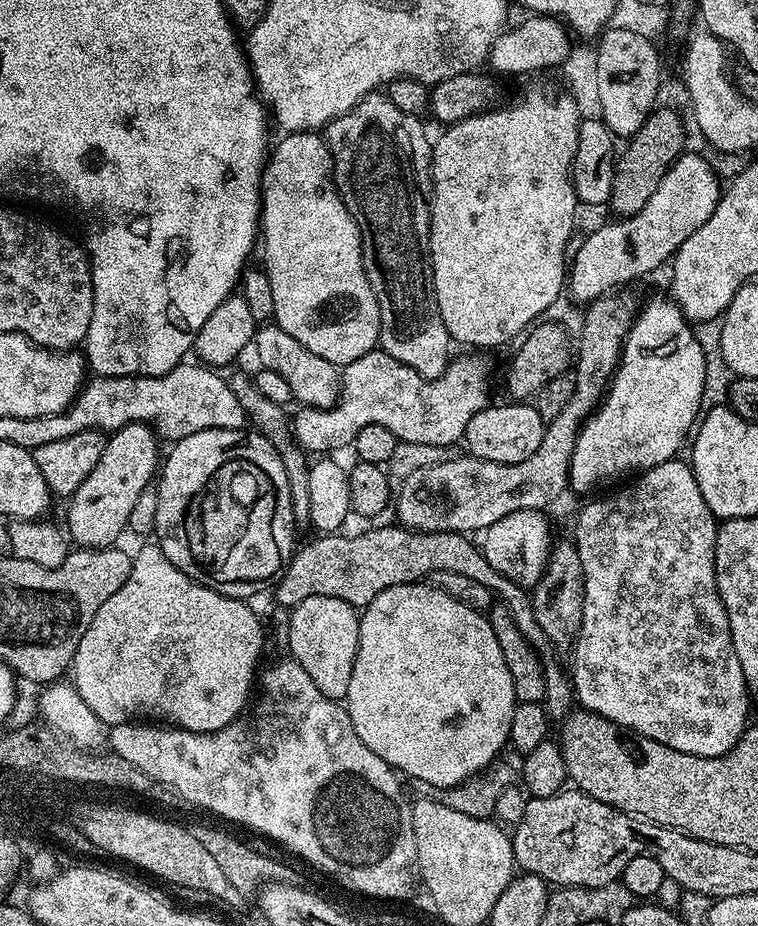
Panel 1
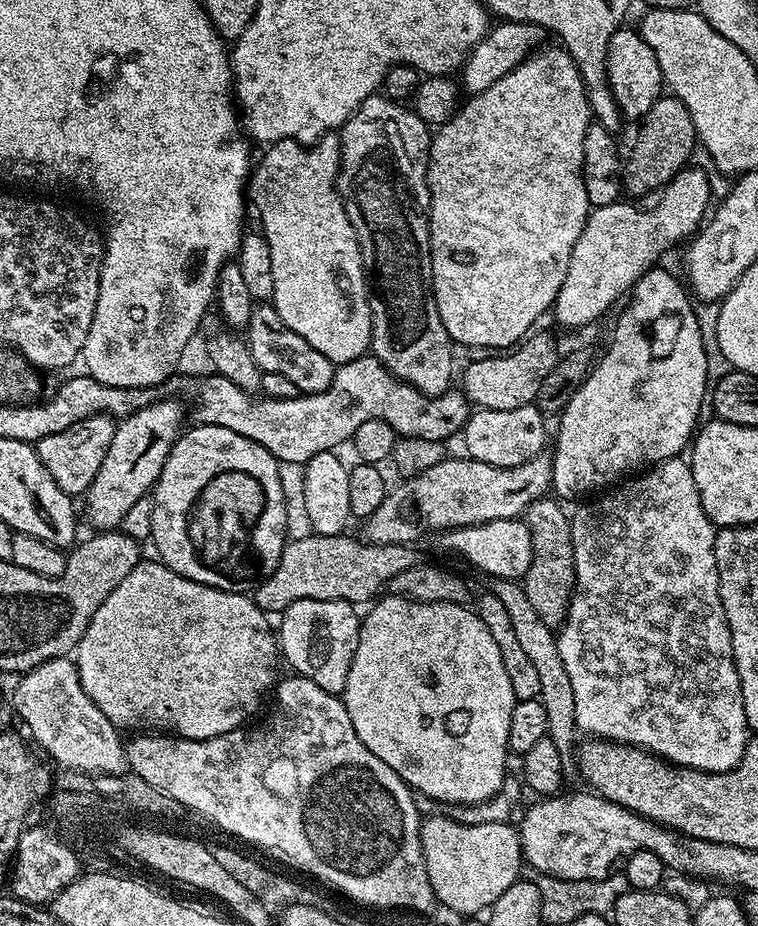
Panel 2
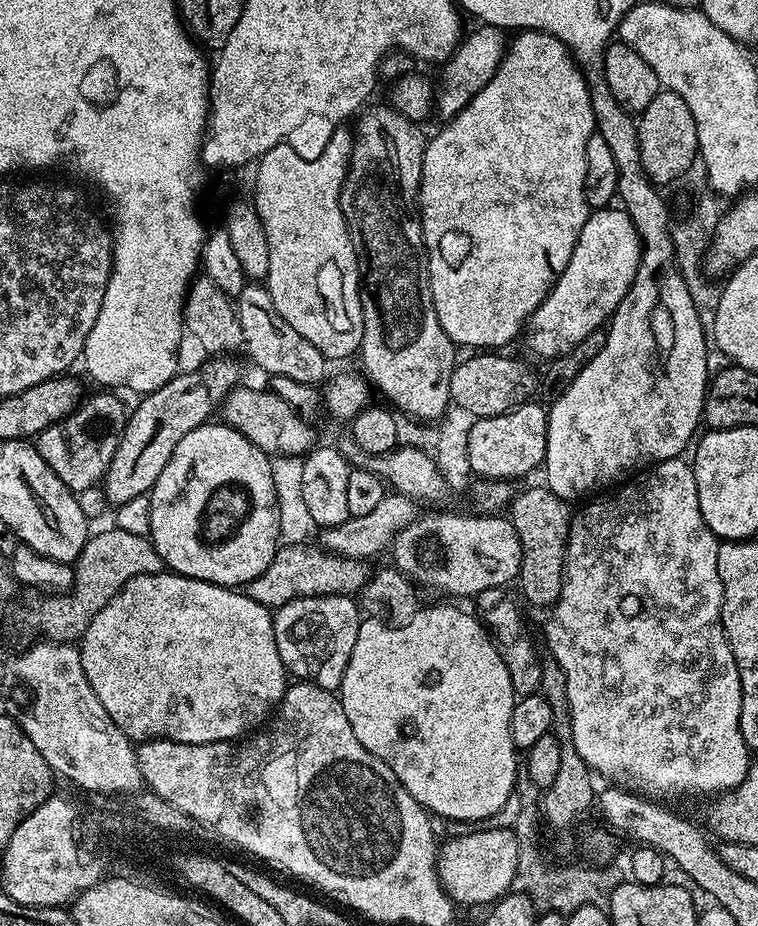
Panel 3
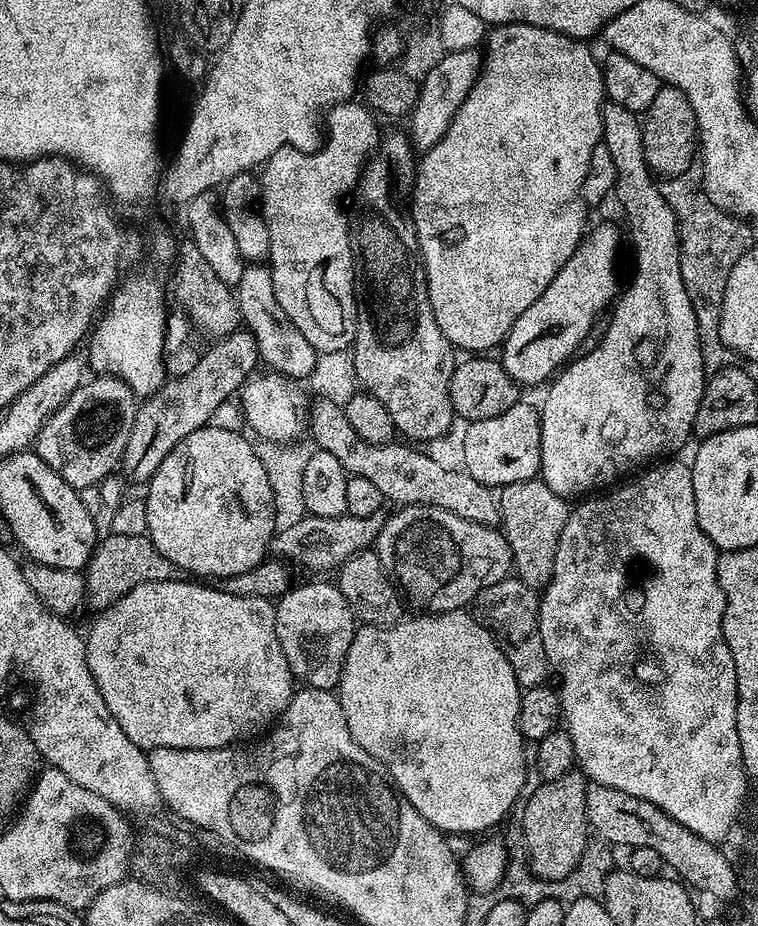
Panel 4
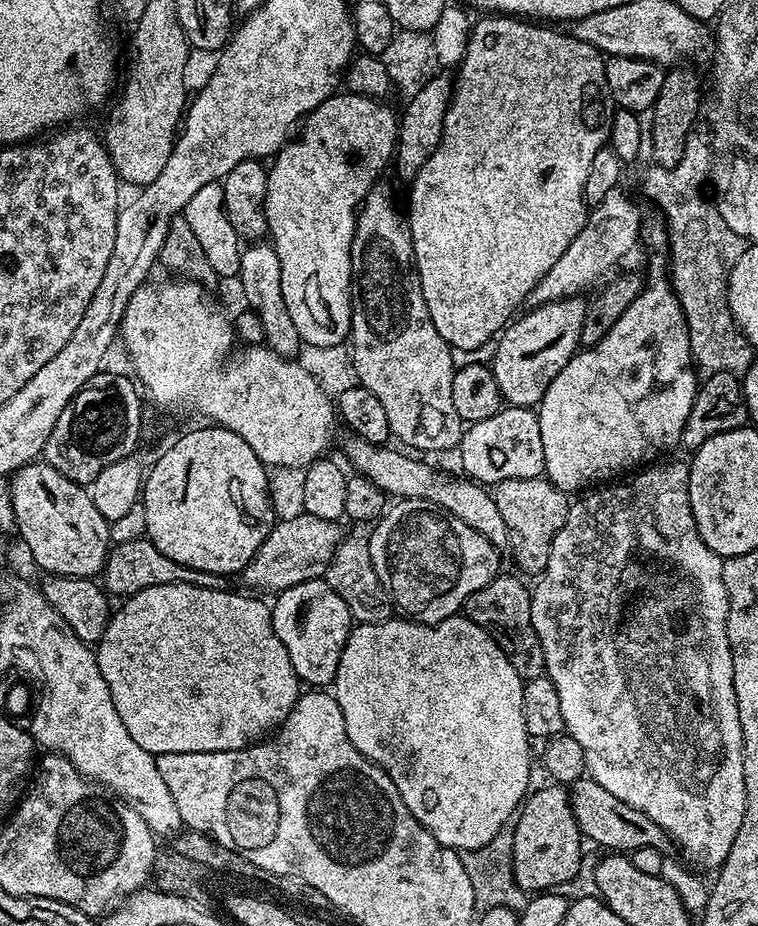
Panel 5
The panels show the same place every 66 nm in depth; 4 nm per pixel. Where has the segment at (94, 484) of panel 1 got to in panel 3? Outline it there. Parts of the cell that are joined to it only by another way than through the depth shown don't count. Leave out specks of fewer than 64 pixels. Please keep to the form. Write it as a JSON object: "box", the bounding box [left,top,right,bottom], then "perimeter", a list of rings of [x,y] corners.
{"box":[102,354,241,506],"perimeter":[[[216,354],[211,357],[212,364],[204,364],[197,372],[181,371],[173,380],[166,382],[158,390],[147,393],[144,400],[135,409],[131,409],[126,430],[122,434],[122,442],[118,442],[118,450],[114,450],[114,458],[110,458],[110,466],[106,470],[102,481],[104,496],[112,506],[122,502],[130,502],[130,498],[138,498],[151,493],[154,482],[158,482],[158,474],[162,474],[166,462],[170,462],[170,454],[174,454],[174,446],[190,434],[199,424],[209,423],[213,419],[212,411],[219,409],[224,403],[225,397],[234,389],[241,387],[240,364],[237,357],[232,354]]]}

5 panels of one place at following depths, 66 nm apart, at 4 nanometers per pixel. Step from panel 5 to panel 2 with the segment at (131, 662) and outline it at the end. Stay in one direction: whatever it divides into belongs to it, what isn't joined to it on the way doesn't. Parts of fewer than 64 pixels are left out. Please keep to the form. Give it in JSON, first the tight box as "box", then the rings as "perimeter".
{"box":[74,559,278,740],"perimeter":[[[141,559],[140,563],[134,566],[134,570],[130,570],[130,574],[126,574],[126,578],[122,578],[122,582],[114,586],[110,598],[106,598],[106,602],[98,606],[94,618],[90,618],[90,626],[86,626],[86,634],[82,634],[78,642],[74,659],[82,682],[82,690],[86,690],[90,702],[94,702],[94,706],[98,706],[98,710],[102,710],[102,714],[106,714],[106,718],[110,718],[110,722],[118,730],[125,730],[124,728],[151,730],[156,734],[181,736],[184,740],[205,740],[218,734],[226,734],[241,727],[247,721],[244,720],[247,716],[255,714],[256,707],[264,700],[264,695],[267,692],[269,695],[273,691],[274,681],[277,679],[278,640],[274,635],[273,625],[271,628],[268,620],[269,617],[265,612],[252,601],[251,595],[243,591],[223,592],[221,588],[211,588],[178,574],[159,559]]]}

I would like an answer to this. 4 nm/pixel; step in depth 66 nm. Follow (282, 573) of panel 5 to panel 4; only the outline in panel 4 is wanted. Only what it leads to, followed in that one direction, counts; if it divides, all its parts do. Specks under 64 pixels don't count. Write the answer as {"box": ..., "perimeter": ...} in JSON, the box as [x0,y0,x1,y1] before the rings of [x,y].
{"box":[271,514,385,574],"perimeter":[[[347,514],[334,518],[306,515],[297,525],[273,535],[271,551],[285,561],[297,560],[298,563],[305,564],[310,571],[316,572],[312,574],[328,574],[324,572],[331,568],[332,571],[339,569],[354,554],[369,551],[375,545],[384,522],[385,517],[380,514],[366,518],[354,518]]]}

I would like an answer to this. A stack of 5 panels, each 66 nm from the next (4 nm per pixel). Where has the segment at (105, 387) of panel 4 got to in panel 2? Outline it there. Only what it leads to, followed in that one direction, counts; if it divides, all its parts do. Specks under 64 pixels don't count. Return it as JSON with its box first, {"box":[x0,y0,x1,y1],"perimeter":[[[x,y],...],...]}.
{"box":[35,414,117,498],"perimeter":[[[94,414],[90,418],[82,418],[82,422],[74,422],[67,430],[58,430],[58,434],[49,434],[35,444],[35,450],[42,466],[50,470],[50,478],[58,482],[58,486],[73,498],[83,497],[90,482],[94,482],[94,474],[106,459],[106,450],[110,450],[110,441],[116,433],[117,421],[106,414]]]}

